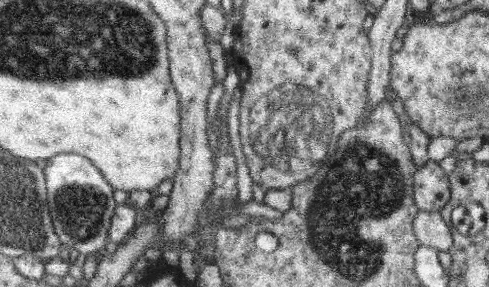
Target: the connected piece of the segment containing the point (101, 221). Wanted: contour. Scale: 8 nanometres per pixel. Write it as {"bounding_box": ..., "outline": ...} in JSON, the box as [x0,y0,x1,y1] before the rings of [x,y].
{"bounding_box":[47,154,118,261],"outline":[[[59,154],[49,160],[47,174],[48,200],[55,232],[60,236],[64,247],[72,247],[93,261],[93,252],[106,253],[109,245],[109,229],[118,207],[113,192],[114,186],[107,182],[101,170],[85,156],[79,154]]]}

